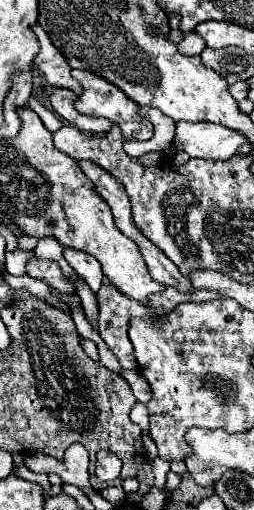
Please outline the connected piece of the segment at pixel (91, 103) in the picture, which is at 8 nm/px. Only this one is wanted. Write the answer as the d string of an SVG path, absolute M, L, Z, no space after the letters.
M78 69L72 71L72 77L78 79L82 89L84 89L84 93L76 101L76 107L80 109L80 113L90 115L90 117L106 117L106 119L110 119L112 123L116 123L122 129L122 137L126 141L148 141L152 137L152 133L154 133L152 123L144 121L138 115L138 105L134 101L130 101L120 89L116 89L116 85L96 77L94 73L84 73L84 71L78 71Z

